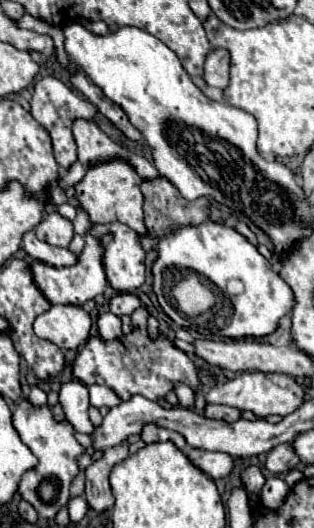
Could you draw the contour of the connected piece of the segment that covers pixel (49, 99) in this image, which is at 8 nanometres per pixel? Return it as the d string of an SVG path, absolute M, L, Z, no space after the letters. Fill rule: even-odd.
M44 77L36 83L34 87L34 95L30 101L30 113L32 117L50 133L52 137L52 147L54 147L54 157L58 161L60 167L68 169L74 161L76 161L76 143L72 137L72 121L82 117L82 119L92 119L96 115L96 107L90 101L78 99L76 93L72 93L62 81L54 79L54 77Z

